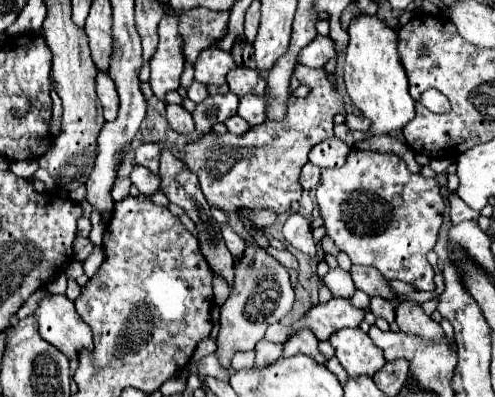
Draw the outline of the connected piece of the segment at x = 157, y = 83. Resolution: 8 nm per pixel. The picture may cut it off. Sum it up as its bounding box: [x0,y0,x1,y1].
[151,17,183,103]

